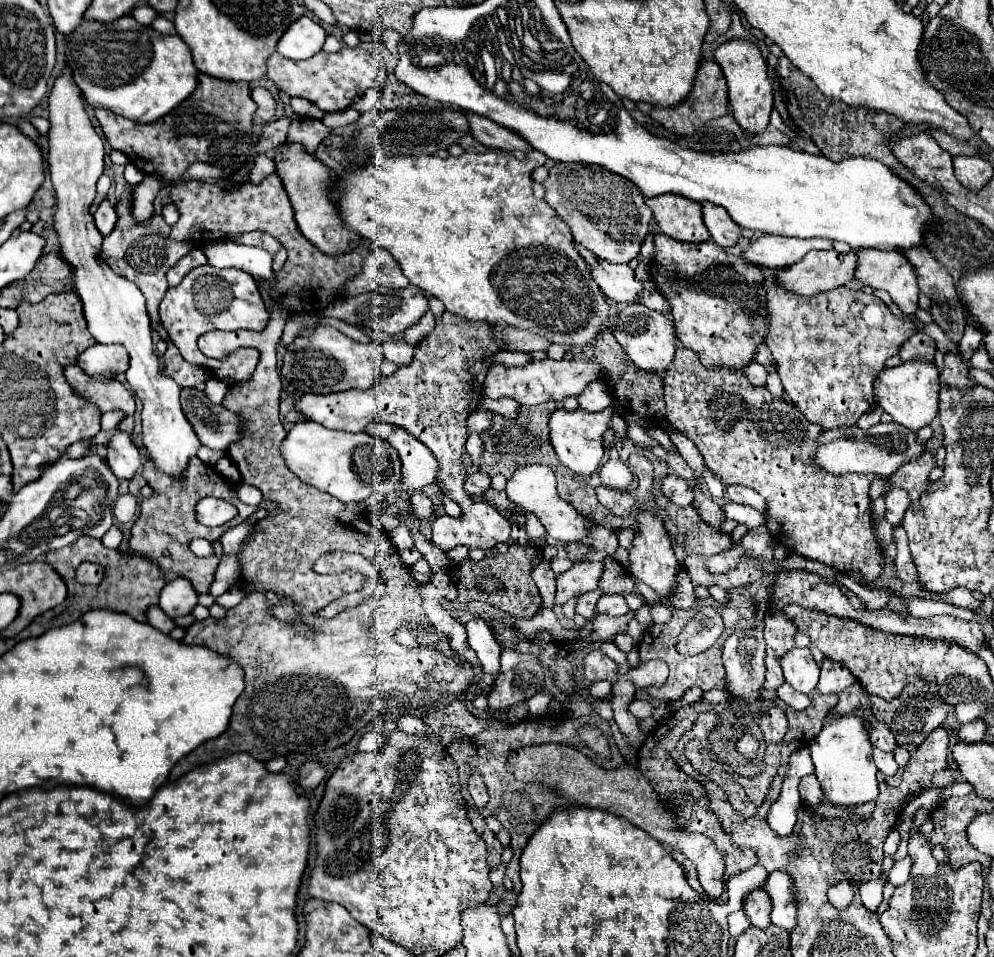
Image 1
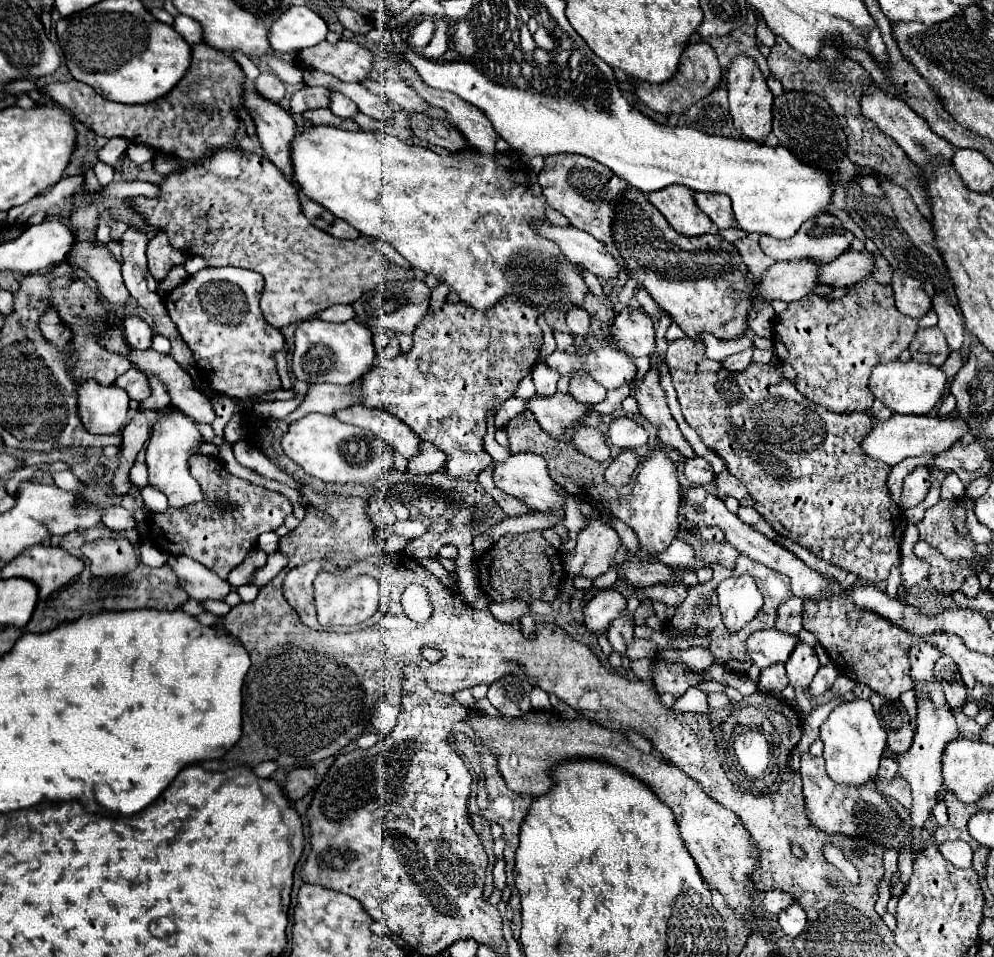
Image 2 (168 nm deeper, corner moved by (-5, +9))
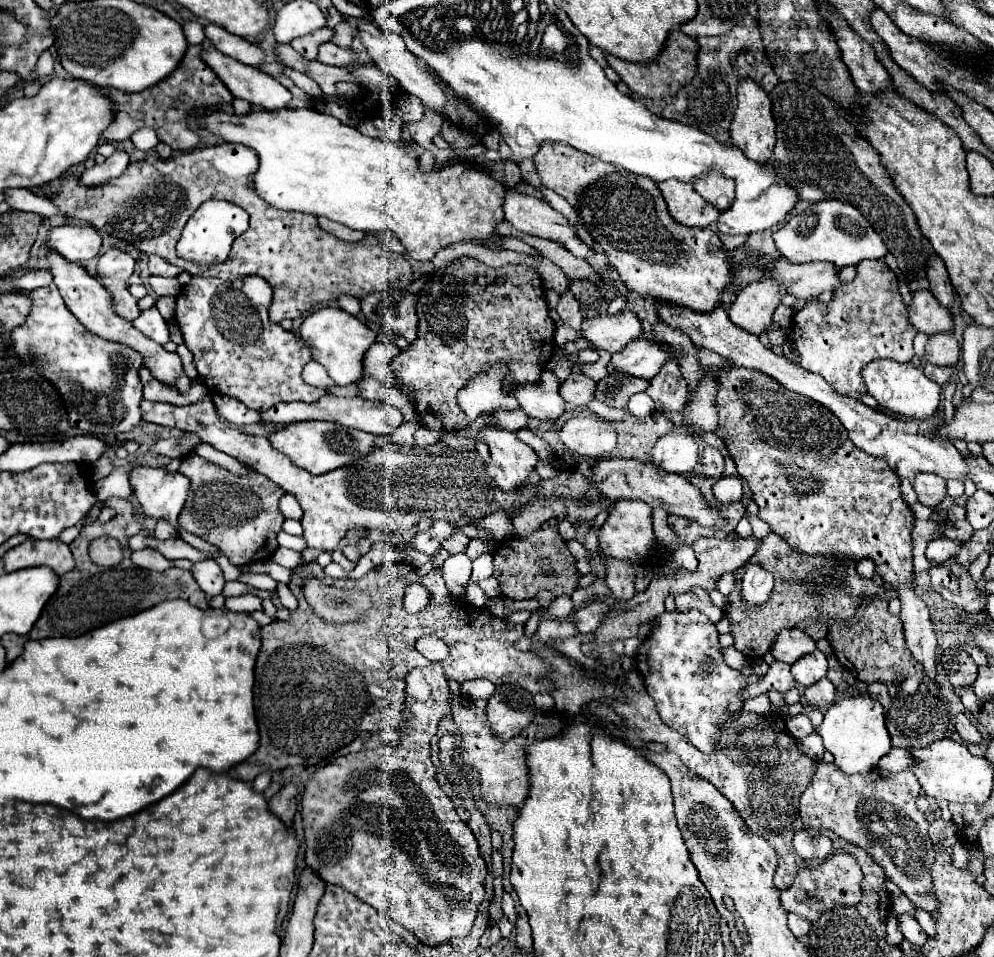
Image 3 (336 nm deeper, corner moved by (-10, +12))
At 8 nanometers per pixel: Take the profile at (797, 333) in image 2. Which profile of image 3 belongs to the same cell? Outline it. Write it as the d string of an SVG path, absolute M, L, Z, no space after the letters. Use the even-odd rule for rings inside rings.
M864 260L856 268L856 278L844 282L834 292L832 302L810 302L792 316L788 338L800 352L800 366L808 372L820 374L838 394L850 392L866 394L862 370L868 362L890 358L896 362L910 362L914 356L912 340L916 328L908 322L906 304L898 292L894 272L884 260Z

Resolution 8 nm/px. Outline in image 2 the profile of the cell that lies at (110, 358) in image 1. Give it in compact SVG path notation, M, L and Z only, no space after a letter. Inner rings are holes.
M125 317L125 337L131 347L135 347L135 349L151 347L153 335L155 335L155 331L141 317Z

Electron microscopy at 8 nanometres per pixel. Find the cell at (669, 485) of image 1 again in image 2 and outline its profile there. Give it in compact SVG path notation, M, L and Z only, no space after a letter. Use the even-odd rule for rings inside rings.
M693 457L685 461L685 477L693 483L693 485L707 485L715 479L715 473L711 469L711 465L703 459L703 457Z

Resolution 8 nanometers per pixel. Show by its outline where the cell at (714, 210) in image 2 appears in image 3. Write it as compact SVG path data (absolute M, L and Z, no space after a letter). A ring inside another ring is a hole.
M706 174L692 186L706 202L716 206L720 212L728 210L728 206L734 202L734 182L728 178L720 178L718 174Z

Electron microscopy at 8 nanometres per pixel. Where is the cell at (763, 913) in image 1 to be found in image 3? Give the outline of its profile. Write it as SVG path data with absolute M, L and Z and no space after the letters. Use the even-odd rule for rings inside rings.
M834 852L826 862L818 864L816 868L802 870L796 876L794 884L780 892L780 904L784 906L786 912L800 914L808 918L810 922L814 922L820 918L822 912L834 906L858 904L860 902L860 882L862 882L862 870L856 864L856 860L846 852Z

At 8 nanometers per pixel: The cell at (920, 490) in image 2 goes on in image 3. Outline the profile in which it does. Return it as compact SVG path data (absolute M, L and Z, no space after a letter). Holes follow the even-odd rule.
M920 472L914 478L914 492L918 496L918 502L924 506L938 506L946 496L946 480L938 478L936 474Z

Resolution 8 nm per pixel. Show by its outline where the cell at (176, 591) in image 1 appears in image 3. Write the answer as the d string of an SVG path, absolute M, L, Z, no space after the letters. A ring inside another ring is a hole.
M214 560L196 562L196 564L192 566L192 574L194 574L194 580L198 582L198 586L200 586L208 596L218 596L218 594L222 594L222 588L224 588L226 580L224 580L224 576L222 576L220 566L218 566Z

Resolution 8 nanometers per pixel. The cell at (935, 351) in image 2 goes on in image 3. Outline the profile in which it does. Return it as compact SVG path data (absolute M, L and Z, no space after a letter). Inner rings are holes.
M954 332L932 334L926 344L926 362L934 366L952 366L960 358L960 346Z

